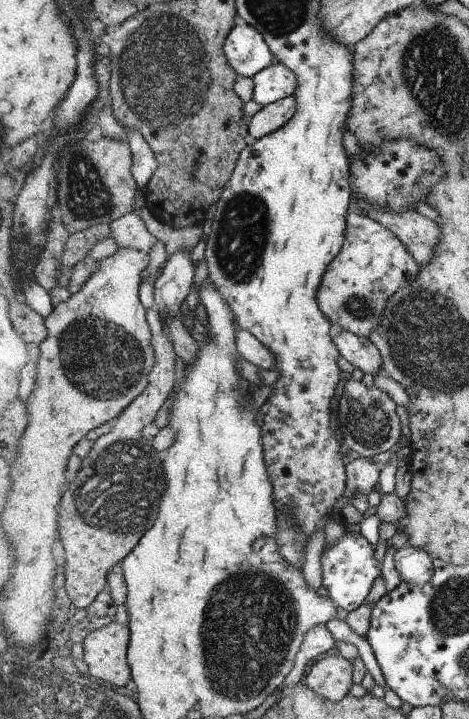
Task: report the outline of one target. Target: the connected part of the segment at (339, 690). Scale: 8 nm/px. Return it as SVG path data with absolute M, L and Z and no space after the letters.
M342 655L322 658L306 674L306 686L331 701L341 701L352 686L352 664Z

